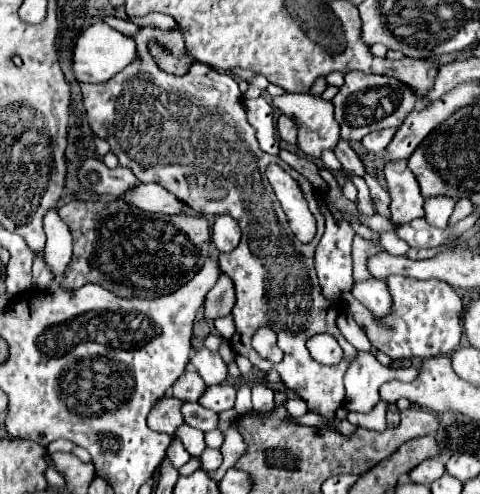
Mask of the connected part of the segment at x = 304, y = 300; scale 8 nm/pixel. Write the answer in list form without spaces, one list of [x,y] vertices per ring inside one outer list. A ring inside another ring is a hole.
[[[142,27],[142,31],[134,37],[138,53],[142,53],[142,59],[128,65],[122,73],[116,77],[104,81],[104,83],[80,83],[80,89],[84,93],[84,109],[90,121],[92,131],[100,137],[106,139],[112,147],[112,153],[118,157],[122,167],[132,169],[136,177],[144,181],[154,181],[174,193],[182,203],[192,207],[200,215],[230,215],[240,223],[242,229],[242,241],[240,245],[226,255],[218,257],[222,273],[226,273],[234,287],[236,287],[236,305],[232,309],[234,325],[236,331],[230,339],[230,345],[236,353],[244,355],[250,359],[250,363],[258,369],[276,369],[280,373],[282,383],[286,389],[292,393],[300,395],[310,411],[320,413],[324,417],[334,417],[336,409],[344,405],[344,373],[348,371],[348,365],[356,359],[358,351],[342,337],[342,333],[336,327],[336,317],[338,311],[330,301],[324,301],[324,295],[320,293],[320,285],[316,279],[316,271],[312,265],[314,249],[324,233],[324,217],[318,211],[316,199],[314,199],[314,189],[306,177],[300,175],[300,189],[304,193],[304,199],[310,205],[312,215],[316,217],[318,233],[310,243],[296,243],[296,237],[290,233],[286,215],[280,207],[280,203],[274,197],[274,191],[266,179],[266,167],[270,163],[284,165],[280,157],[272,157],[264,153],[258,147],[258,141],[254,137],[254,129],[246,119],[246,111],[242,107],[242,93],[238,89],[238,83],[234,77],[228,73],[218,73],[216,69],[204,65],[204,63],[192,63],[188,67],[186,75],[172,75],[166,73],[164,69],[158,67],[150,53],[150,41],[160,41],[158,45],[164,45],[170,49],[176,57],[182,57],[185,54],[185,41],[180,37],[178,27],[172,31],[162,31],[154,27]],[[262,325],[268,325],[276,331],[278,335],[278,345],[284,351],[284,359],[278,365],[272,365],[270,361],[260,361],[256,351],[250,345],[250,339],[254,331]],[[318,333],[328,333],[336,337],[336,341],[342,345],[344,359],[332,367],[326,367],[318,361],[314,361],[306,349],[306,339]]]

